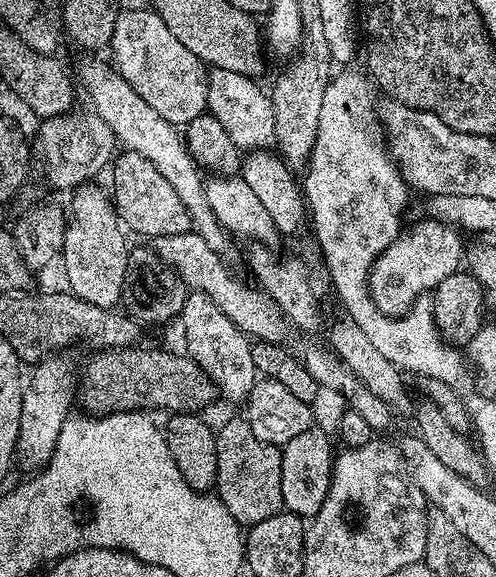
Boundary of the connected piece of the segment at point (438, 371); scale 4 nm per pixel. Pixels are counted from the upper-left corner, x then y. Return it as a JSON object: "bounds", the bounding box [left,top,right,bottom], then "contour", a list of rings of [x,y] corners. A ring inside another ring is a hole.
{"bounds":[301,68,465,387],"contour":[[[351,68],[344,70],[347,70],[344,74],[336,73],[325,88],[316,143],[313,144],[311,158],[305,169],[307,179],[302,179],[301,182],[309,209],[309,222],[310,225],[315,225],[315,238],[323,249],[323,262],[327,265],[327,274],[335,285],[336,296],[343,301],[343,306],[347,309],[346,317],[356,322],[357,328],[365,332],[365,337],[377,347],[377,352],[381,352],[381,356],[385,356],[385,360],[389,360],[408,375],[419,374],[420,379],[432,378],[458,387],[459,381],[463,378],[465,358],[456,347],[450,342],[443,341],[440,336],[433,320],[430,297],[418,298],[400,318],[390,318],[388,314],[381,313],[371,299],[367,287],[367,273],[377,260],[377,256],[381,256],[381,252],[385,252],[385,248],[389,248],[389,244],[393,244],[397,237],[400,227],[398,228],[399,222],[395,219],[395,213],[398,212],[399,205],[406,200],[407,194],[409,195],[409,187],[407,181],[400,176],[399,168],[381,137],[381,122],[375,110],[376,91],[368,75],[363,72],[354,74]]]}

